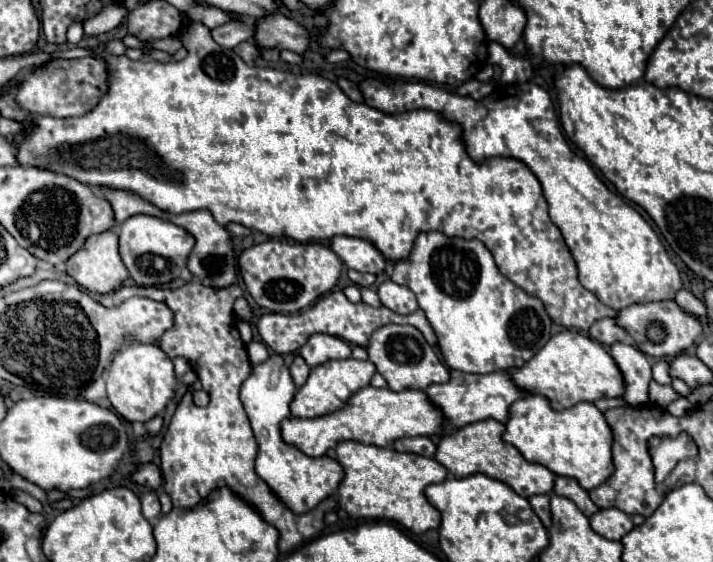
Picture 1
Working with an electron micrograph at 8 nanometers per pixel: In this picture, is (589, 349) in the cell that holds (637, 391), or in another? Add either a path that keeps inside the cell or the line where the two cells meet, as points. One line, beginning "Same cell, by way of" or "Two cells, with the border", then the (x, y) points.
Two cells, with the border (608, 347), (609, 354), (617, 363), (625, 379), (625, 395), (623, 397)

